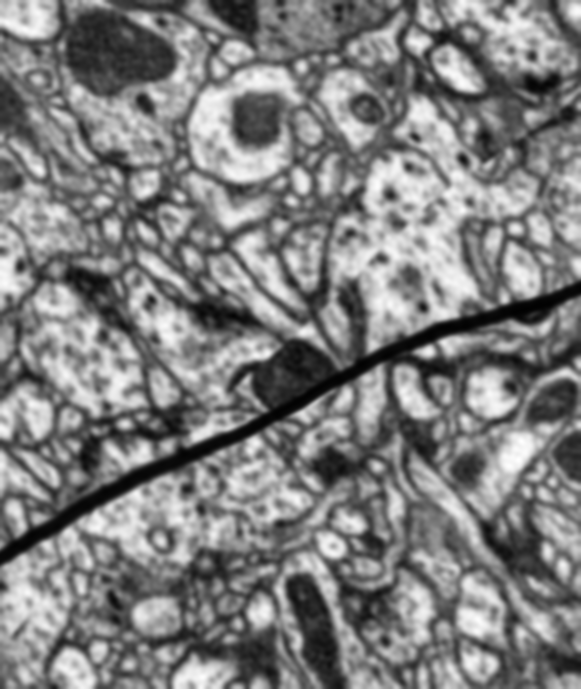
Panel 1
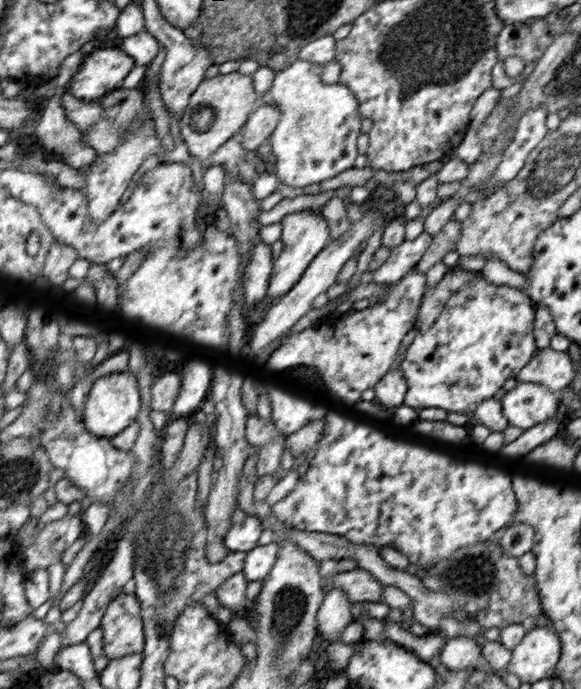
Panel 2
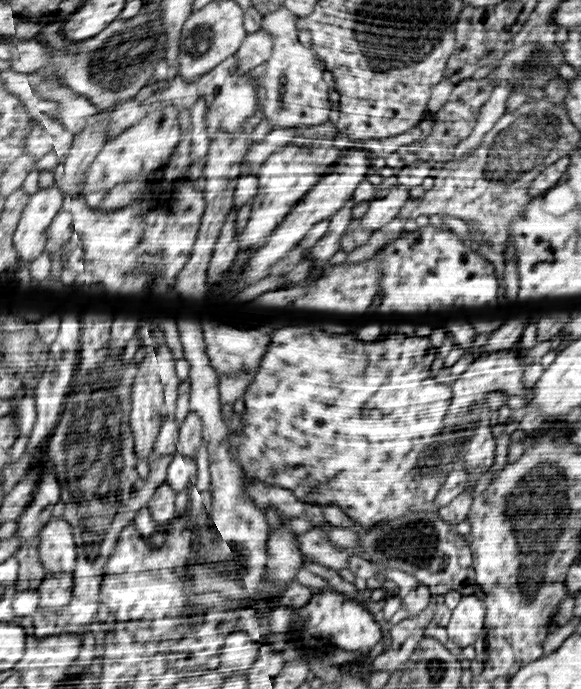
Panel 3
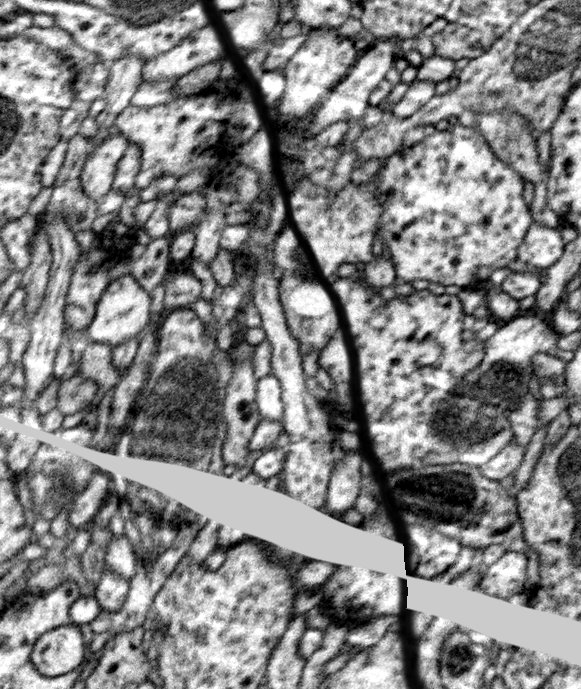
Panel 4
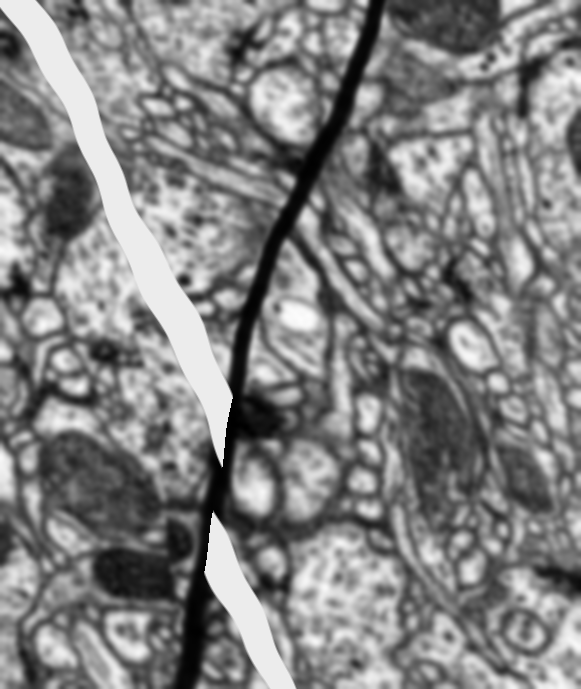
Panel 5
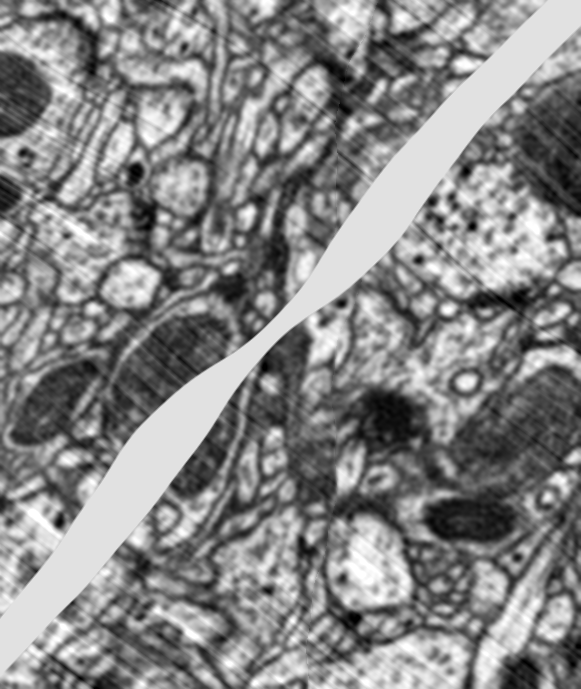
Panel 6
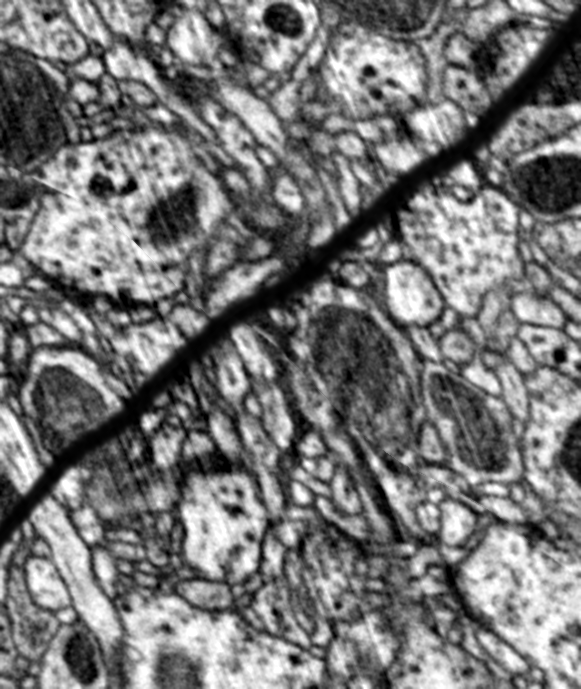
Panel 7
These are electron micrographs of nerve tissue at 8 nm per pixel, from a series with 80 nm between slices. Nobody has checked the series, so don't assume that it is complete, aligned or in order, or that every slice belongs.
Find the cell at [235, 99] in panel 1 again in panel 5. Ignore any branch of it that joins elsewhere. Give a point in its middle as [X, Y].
[282, 47]

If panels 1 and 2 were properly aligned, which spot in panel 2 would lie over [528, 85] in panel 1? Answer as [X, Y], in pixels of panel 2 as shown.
[31, 84]

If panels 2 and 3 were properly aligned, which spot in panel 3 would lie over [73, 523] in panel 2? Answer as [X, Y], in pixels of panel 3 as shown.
[4, 425]

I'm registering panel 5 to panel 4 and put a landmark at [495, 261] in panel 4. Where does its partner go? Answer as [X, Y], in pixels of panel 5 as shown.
[86, 330]

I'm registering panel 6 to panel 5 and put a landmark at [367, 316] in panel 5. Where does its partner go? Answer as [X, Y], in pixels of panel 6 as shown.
[248, 270]

